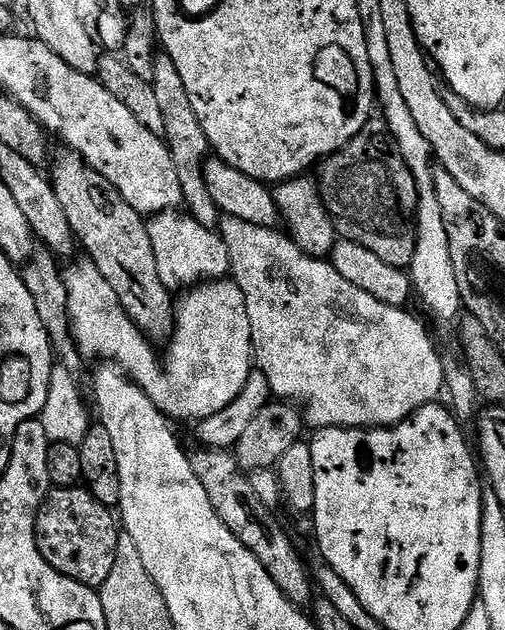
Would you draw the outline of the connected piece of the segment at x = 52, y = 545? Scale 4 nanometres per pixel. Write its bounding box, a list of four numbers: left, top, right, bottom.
[35,486,120,588]

